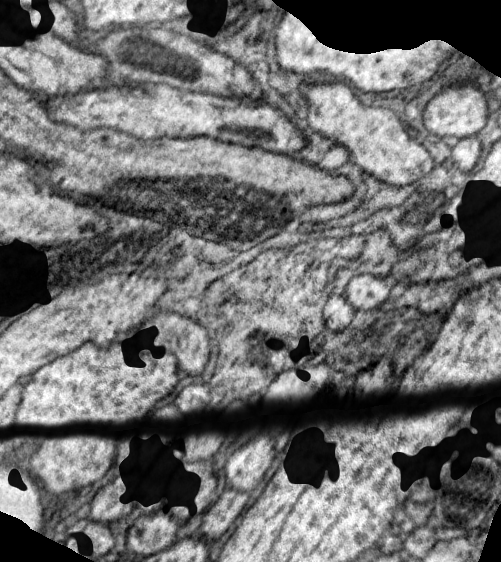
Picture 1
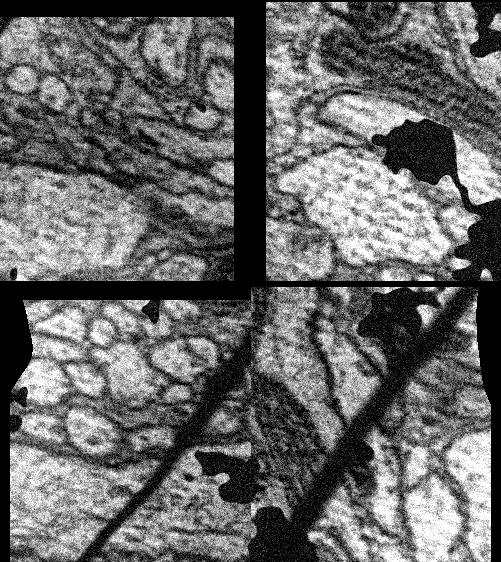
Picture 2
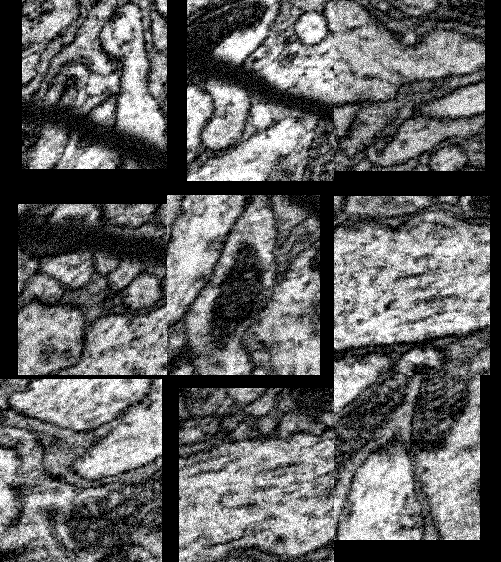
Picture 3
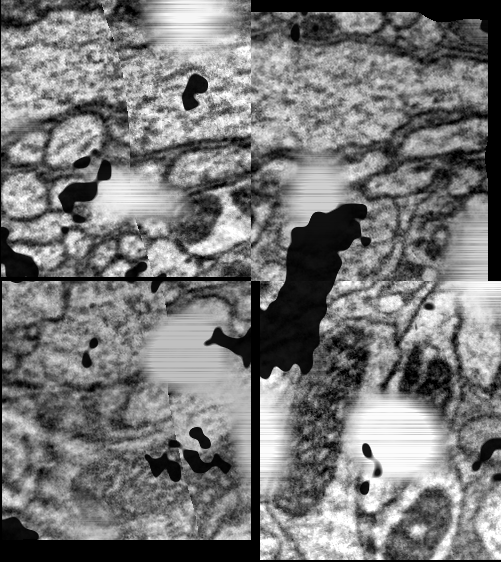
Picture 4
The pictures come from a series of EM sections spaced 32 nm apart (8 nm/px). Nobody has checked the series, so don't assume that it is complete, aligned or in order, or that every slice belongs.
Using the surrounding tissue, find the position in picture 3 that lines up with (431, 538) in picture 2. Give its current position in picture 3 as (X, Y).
(132, 108)

